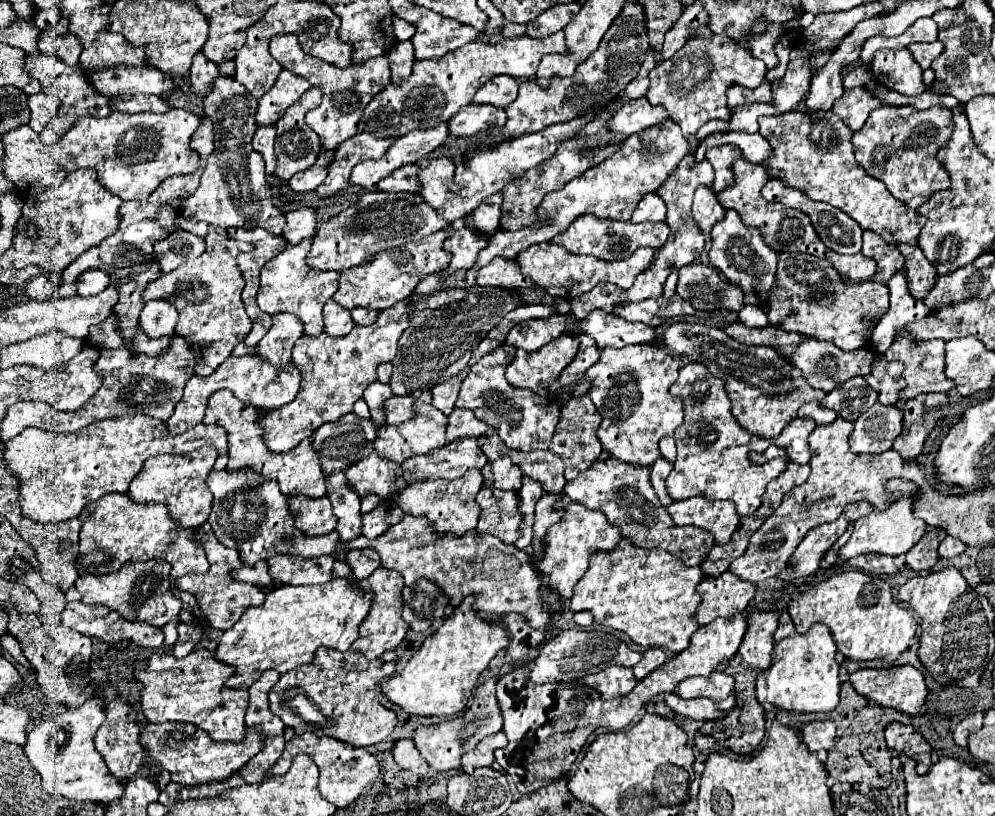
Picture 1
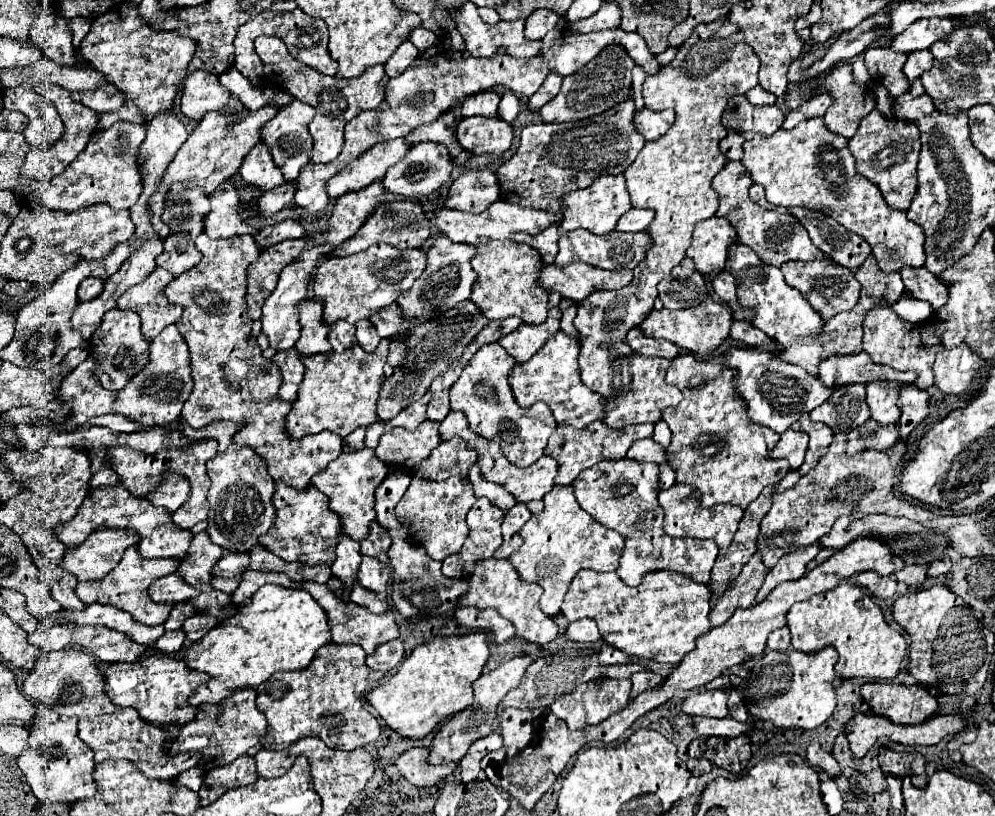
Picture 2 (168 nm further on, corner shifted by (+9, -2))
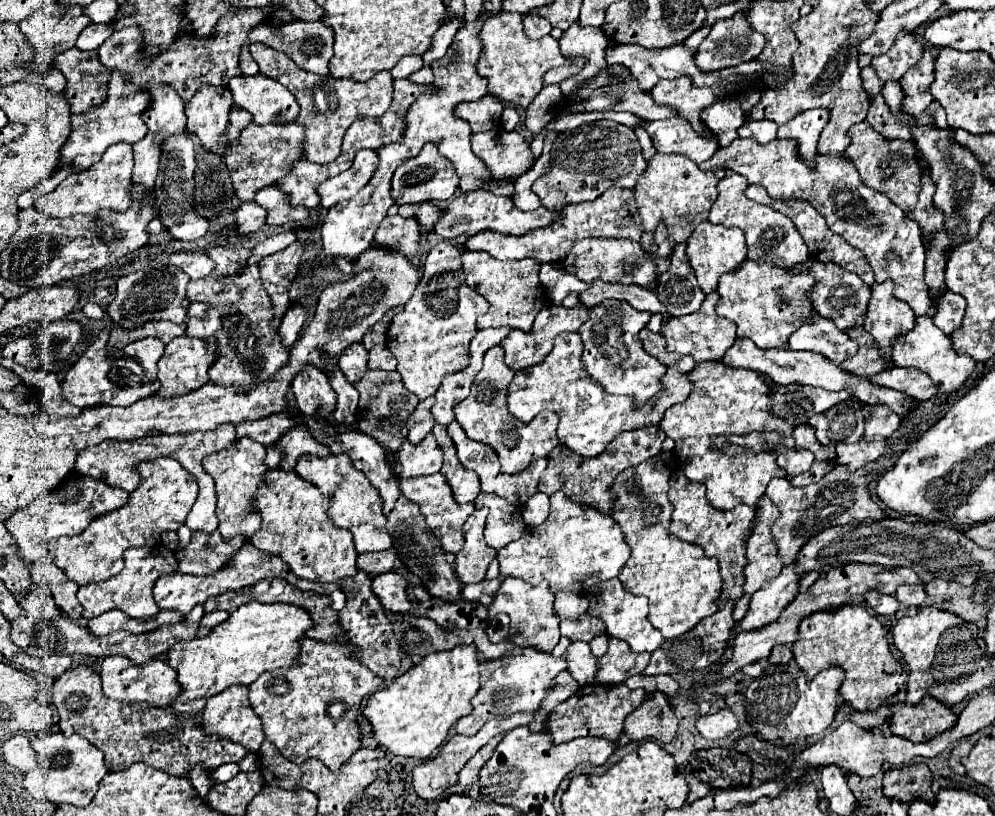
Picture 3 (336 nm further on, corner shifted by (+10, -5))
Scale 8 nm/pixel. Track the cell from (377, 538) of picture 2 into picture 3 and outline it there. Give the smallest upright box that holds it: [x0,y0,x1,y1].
[358,549,396,575]

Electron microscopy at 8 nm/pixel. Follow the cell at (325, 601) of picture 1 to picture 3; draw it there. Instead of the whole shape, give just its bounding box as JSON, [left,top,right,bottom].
[166,601,314,715]

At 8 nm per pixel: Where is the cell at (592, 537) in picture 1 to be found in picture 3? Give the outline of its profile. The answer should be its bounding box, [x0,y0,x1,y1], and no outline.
[496,493,630,593]

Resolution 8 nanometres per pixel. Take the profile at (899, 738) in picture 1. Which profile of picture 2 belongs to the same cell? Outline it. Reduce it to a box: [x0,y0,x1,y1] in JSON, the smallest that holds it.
[879,748,927,788]

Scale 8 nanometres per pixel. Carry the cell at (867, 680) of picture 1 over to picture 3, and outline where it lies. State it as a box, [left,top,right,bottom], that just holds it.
[888,697,956,743]

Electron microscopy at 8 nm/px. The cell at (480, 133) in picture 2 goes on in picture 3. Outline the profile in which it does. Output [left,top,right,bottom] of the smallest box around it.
[472,127,534,179]

